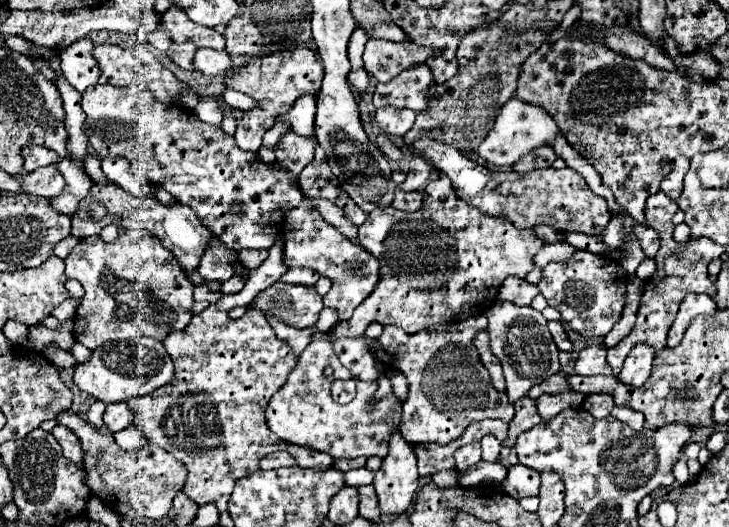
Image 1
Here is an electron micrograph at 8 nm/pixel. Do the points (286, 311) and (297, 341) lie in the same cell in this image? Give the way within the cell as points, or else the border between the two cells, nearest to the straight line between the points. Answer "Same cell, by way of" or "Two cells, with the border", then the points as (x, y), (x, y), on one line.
Two cells, with the border (272, 318), (275, 320), (283, 321), (286, 325), (301, 330), (305, 328), (313, 329)

